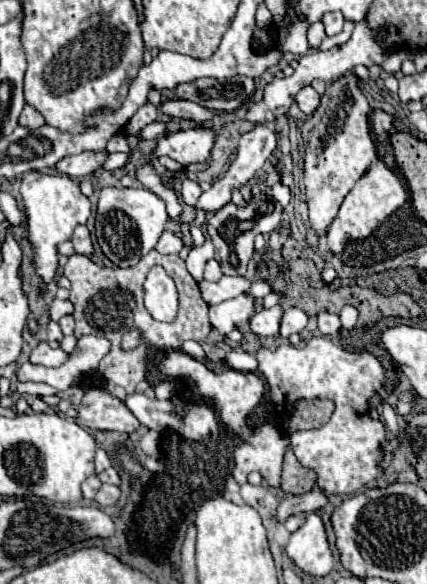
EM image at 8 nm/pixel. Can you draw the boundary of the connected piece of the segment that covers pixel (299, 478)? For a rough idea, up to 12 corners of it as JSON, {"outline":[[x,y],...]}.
{"outline":[[291,448],[283,460],[281,488],[305,494],[315,486],[315,472],[301,466]]}

